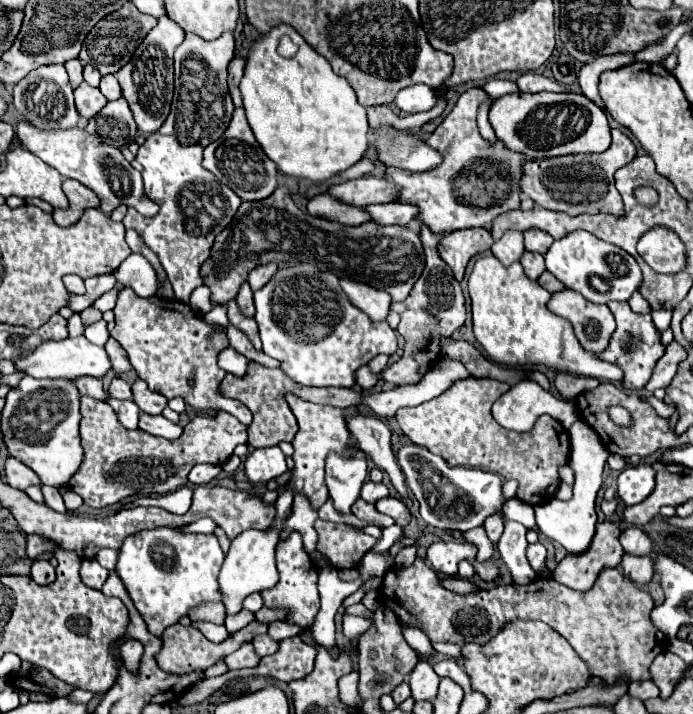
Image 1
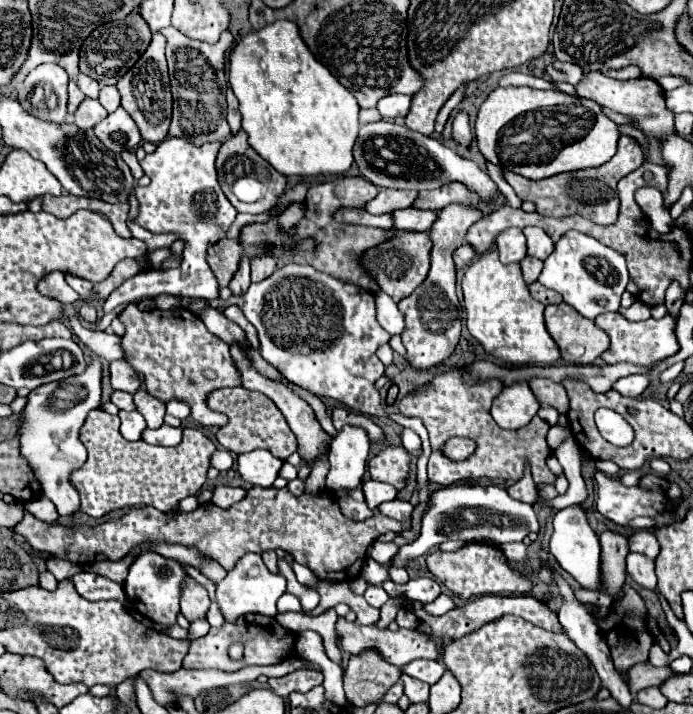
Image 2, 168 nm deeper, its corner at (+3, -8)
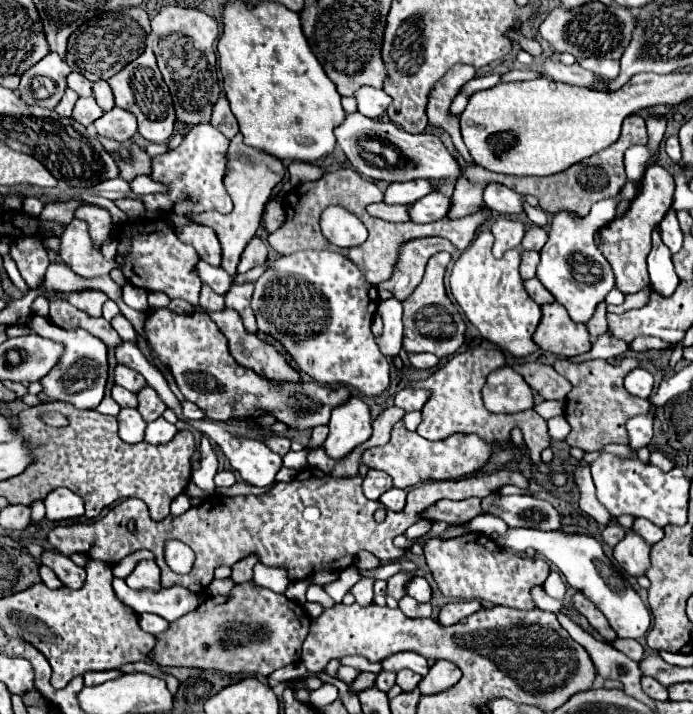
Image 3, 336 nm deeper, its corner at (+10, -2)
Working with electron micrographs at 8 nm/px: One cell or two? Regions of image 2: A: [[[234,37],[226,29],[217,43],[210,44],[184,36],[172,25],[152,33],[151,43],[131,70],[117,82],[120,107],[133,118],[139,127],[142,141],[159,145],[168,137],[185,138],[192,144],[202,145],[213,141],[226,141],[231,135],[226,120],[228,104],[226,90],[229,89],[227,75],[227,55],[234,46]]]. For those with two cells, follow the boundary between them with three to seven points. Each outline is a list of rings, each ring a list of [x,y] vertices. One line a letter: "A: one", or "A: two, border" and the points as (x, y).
A: two, border (158, 32), (165, 39), (165, 61), (167, 63), (172, 99), (168, 136)

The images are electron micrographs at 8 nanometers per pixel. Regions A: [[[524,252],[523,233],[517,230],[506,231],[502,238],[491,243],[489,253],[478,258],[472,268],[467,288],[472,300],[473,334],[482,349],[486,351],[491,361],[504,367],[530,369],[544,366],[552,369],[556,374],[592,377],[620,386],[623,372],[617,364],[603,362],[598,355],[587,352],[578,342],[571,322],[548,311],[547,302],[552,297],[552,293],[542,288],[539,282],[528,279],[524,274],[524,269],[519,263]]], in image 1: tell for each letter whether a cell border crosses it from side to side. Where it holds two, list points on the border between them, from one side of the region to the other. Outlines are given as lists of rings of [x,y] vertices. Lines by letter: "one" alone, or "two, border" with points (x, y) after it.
A: two, border (489, 253), (505, 266), (516, 261), (518, 262)

